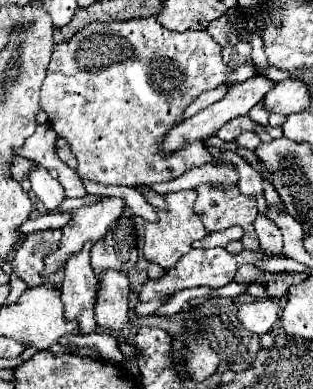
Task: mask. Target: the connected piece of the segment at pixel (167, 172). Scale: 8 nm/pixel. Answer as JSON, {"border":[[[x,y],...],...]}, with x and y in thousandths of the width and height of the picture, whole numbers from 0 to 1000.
{"border":[[[431,46],[406,57],[297,57],[246,82],[227,103],[176,118],[150,195],[131,221],[131,278],[150,288],[169,334],[201,350],[246,406],[246,447],[265,463],[310,468],[323,478],[463,478],[489,468],[527,468],[578,452],[597,432],[649,427],[661,416],[744,416],[764,432],[764,488],[796,509],[840,499],[840,458],[751,391],[725,391],[700,406],[661,396],[649,370],[604,370],[559,401],[508,401],[495,370],[521,355],[534,329],[572,319],[572,298],[610,257],[642,237],[681,231],[712,211],[783,211],[821,190],[815,170],[764,170],[732,180],[706,154],[706,118],[661,93],[655,77],[559,82],[534,77],[495,46]]]}

